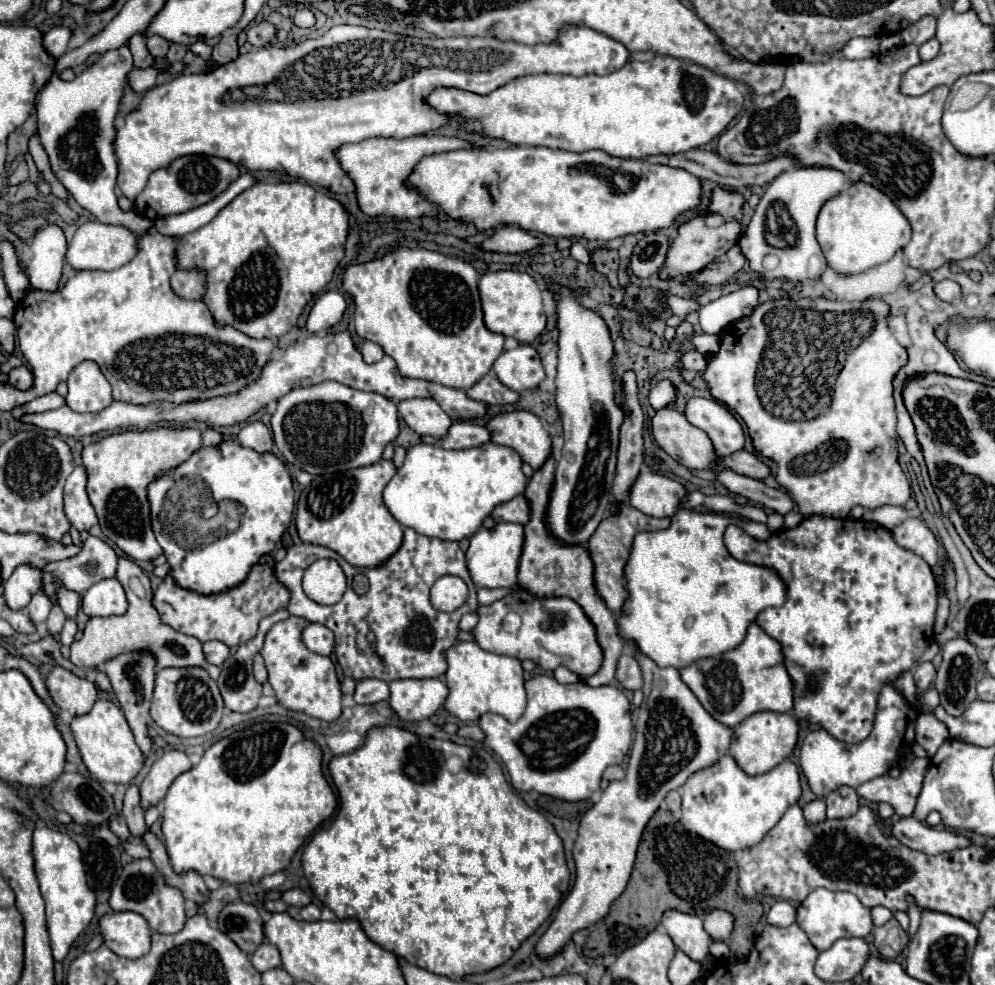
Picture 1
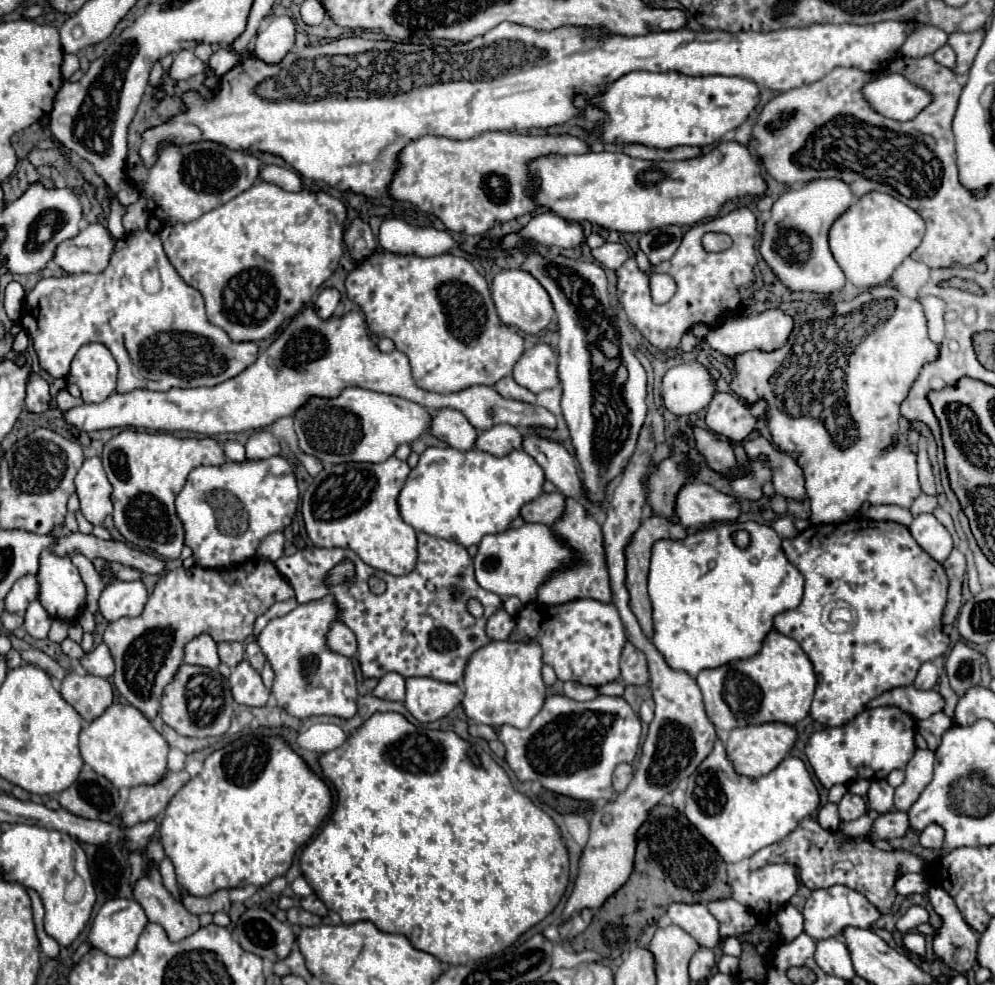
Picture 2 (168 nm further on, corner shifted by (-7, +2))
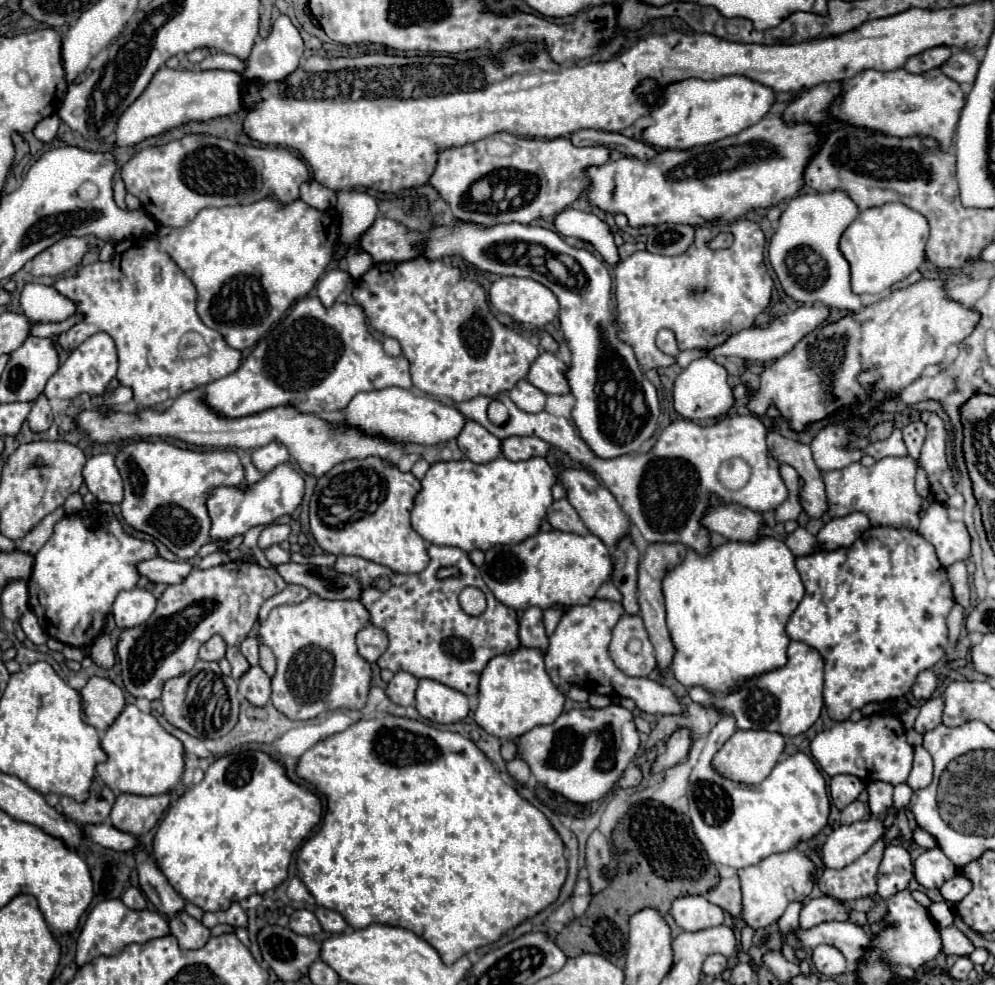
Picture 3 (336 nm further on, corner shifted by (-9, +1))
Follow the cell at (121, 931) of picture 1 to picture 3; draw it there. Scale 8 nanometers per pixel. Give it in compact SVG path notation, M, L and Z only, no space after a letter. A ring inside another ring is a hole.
M120 899L100 901L88 915L76 945L76 965L82 967L100 955L114 955L122 951L128 943L146 943L148 939L158 939L168 935L168 923L160 913L152 911L132 911Z

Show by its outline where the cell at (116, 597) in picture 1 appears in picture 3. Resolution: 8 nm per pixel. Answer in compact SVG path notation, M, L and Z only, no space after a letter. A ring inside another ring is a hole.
M136 587L132 591L122 591L116 597L112 615L120 629L128 629L144 623L154 609L156 609L156 597L148 589Z

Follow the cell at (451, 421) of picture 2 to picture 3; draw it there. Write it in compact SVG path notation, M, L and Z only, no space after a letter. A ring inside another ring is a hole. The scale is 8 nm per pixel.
M468 421L458 435L458 447L474 463L490 463L500 457L500 443L502 441L496 435L486 431L476 421Z

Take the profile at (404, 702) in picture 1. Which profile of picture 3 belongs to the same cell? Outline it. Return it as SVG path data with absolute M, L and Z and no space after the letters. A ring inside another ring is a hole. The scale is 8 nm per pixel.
M420 679L416 689L416 709L424 719L440 725L462 721L470 707L468 697L432 679Z

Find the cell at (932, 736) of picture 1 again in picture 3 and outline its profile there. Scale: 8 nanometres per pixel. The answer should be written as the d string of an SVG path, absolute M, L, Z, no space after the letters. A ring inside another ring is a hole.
M928 699L922 707L920 707L920 715L914 723L914 729L918 733L926 733L932 731L936 725L942 723L942 711L944 711L944 701L942 699Z

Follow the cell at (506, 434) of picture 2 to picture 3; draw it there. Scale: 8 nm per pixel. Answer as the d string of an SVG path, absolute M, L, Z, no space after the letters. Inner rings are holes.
M508 437L502 441L502 455L510 461L546 457L550 445L538 437Z

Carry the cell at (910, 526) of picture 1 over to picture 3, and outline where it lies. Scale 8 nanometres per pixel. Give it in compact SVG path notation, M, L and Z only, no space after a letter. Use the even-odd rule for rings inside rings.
M938 501L928 503L918 533L936 547L938 559L944 567L970 557L972 537L966 525L962 521L952 521L946 507Z

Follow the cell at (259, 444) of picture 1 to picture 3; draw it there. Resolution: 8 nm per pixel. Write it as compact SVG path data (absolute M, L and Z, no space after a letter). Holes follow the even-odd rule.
M268 443L264 447L254 449L252 453L252 463L262 475L270 473L274 467L282 463L288 463L288 459L290 459L290 453L282 443Z

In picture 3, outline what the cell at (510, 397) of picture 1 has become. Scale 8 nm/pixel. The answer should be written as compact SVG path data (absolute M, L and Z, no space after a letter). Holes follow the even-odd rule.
M522 379L512 391L508 391L508 395L522 411L528 411L528 413L540 413L546 403L546 393L536 389L526 379Z

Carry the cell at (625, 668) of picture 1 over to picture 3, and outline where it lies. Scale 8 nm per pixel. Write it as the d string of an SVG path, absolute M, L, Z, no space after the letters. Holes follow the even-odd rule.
M622 615L620 617L620 621L616 623L616 627L612 631L612 641L610 641L608 651L610 651L610 657L612 657L614 665L630 677L648 677L656 667L654 647L648 639L648 633L644 629L644 623L642 623L640 615ZM632 641L638 641L638 645L632 647Z

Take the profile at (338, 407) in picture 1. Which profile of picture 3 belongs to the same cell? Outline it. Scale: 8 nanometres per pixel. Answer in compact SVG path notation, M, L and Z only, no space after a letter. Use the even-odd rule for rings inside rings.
M388 387L382 391L358 393L350 405L344 409L344 423L354 425L368 435L382 435L396 443L416 443L416 445L436 445L440 441L456 439L468 419L452 405L438 399L418 395L412 389ZM448 429L448 439L446 439Z

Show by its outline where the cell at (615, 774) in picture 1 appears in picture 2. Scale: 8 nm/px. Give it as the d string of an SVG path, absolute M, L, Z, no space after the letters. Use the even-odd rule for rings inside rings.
M620 764L620 766L614 770L614 778L612 778L614 790L616 790L616 792L622 792L622 790L630 784L630 780L632 780L632 766L630 766L630 764Z

